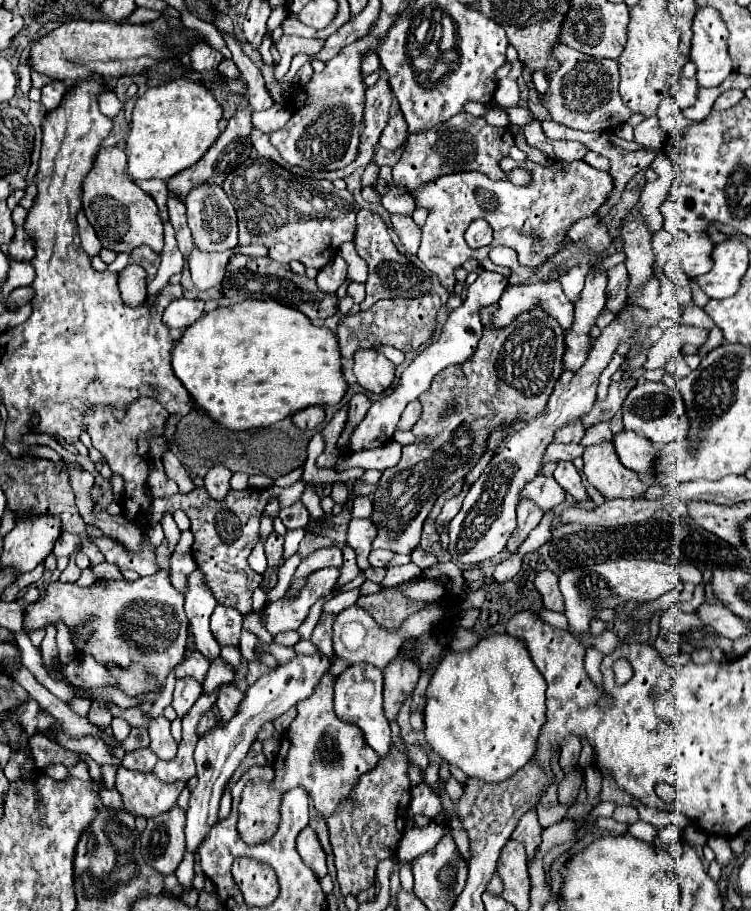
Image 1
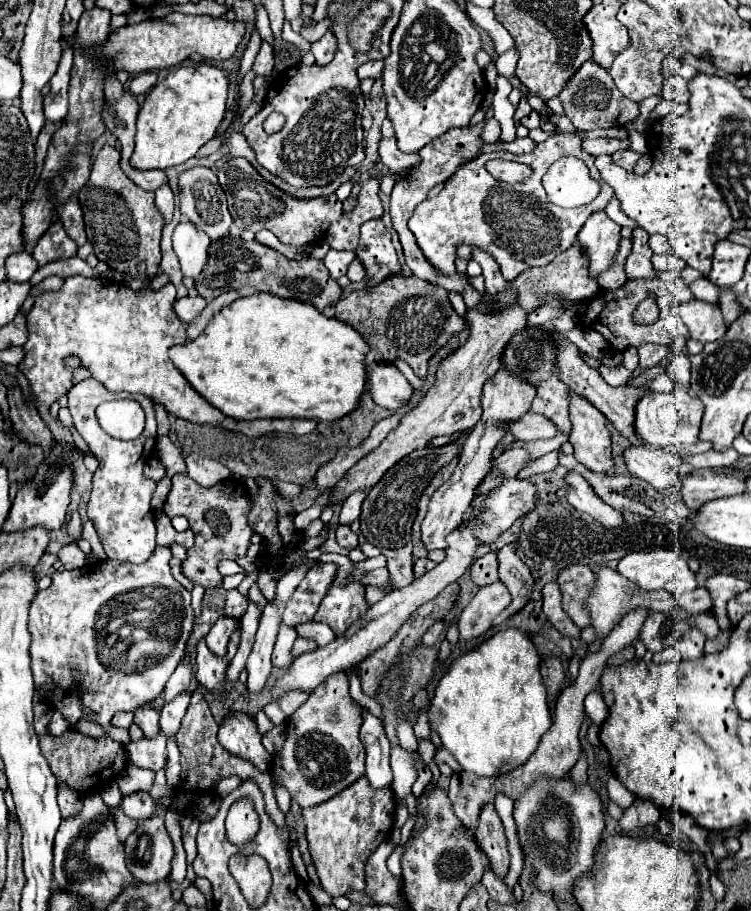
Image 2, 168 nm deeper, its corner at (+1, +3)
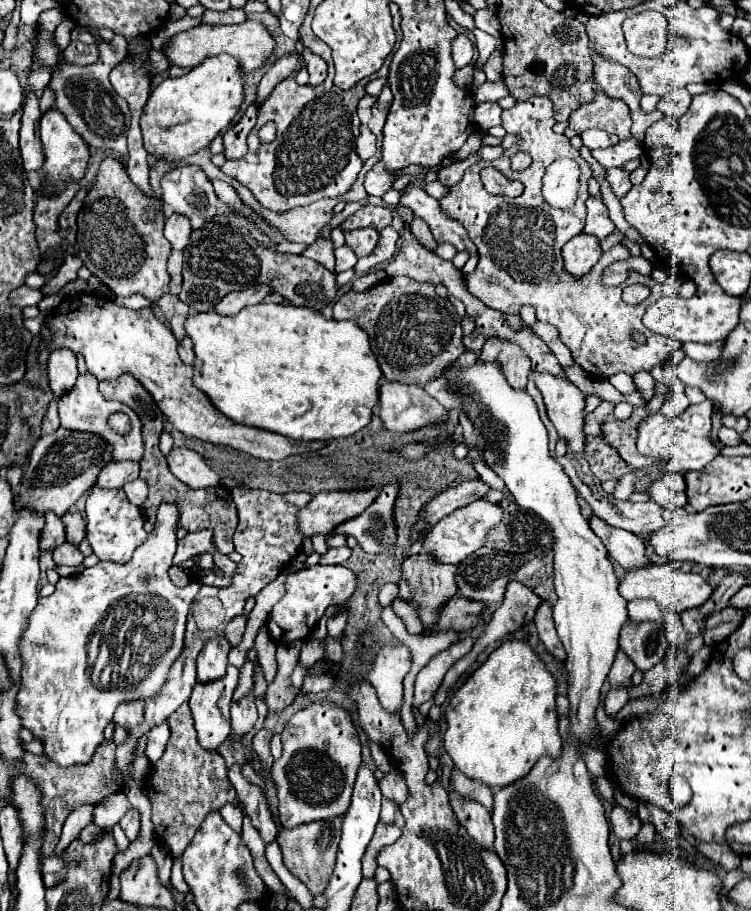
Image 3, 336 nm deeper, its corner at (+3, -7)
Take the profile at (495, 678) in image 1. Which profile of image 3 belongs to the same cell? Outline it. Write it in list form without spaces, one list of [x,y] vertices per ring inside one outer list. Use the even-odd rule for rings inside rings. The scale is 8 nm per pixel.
[[[506,640],[476,672],[472,672],[444,708],[444,720],[444,750],[452,758],[454,766],[470,780],[484,782],[492,790],[524,778],[542,756],[558,758],[558,754],[562,754],[556,714],[556,680],[544,668],[534,650],[522,640]]]

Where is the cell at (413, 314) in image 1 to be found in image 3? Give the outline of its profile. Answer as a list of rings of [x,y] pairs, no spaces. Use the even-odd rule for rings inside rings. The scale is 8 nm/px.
[[[400,276],[400,278],[386,278],[378,286],[366,290],[366,292],[346,292],[336,304],[334,304],[334,320],[354,320],[368,336],[372,344],[372,352],[378,360],[378,366],[388,382],[404,382],[404,384],[416,384],[426,386],[438,370],[446,370],[452,362],[458,360],[466,348],[462,346],[462,326],[460,316],[454,308],[454,304],[448,298],[440,298],[434,292],[432,284],[416,282],[412,278]]]

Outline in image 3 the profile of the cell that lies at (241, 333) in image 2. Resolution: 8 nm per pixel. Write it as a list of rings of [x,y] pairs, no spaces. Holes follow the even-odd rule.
[[[256,304],[236,316],[220,316],[216,312],[190,314],[184,328],[194,342],[194,386],[232,422],[278,432],[292,440],[344,438],[370,422],[382,372],[368,336],[356,322],[326,320],[320,312],[292,304]]]

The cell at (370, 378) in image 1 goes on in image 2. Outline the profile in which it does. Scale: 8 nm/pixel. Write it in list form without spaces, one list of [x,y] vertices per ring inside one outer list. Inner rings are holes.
[[[376,364],[376,368],[370,368],[368,388],[374,402],[386,410],[402,408],[414,390],[394,364]]]

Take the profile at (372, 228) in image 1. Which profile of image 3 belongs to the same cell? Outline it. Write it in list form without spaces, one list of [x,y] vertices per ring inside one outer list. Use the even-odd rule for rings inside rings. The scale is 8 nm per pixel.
[[[360,228],[346,234],[346,244],[354,250],[358,258],[370,256],[378,246],[378,240],[380,240],[380,234],[374,228]]]

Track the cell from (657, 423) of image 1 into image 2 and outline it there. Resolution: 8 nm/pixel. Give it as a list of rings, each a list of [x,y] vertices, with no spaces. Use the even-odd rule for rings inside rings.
[[[674,388],[672,392],[648,392],[640,404],[636,404],[636,434],[638,438],[652,446],[694,446],[700,442],[700,422],[704,416],[704,404],[688,396],[688,392]]]

